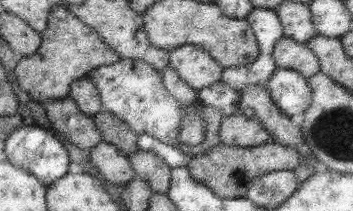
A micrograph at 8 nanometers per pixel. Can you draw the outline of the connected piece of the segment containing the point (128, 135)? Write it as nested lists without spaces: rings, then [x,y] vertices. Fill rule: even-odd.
[[[101,110],[93,115],[92,120],[101,132],[102,141],[115,146],[121,154],[129,155],[138,149],[138,135],[107,111]]]

